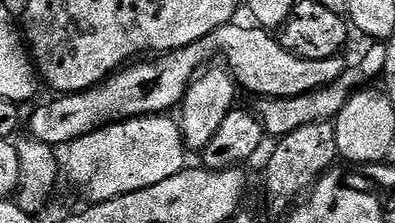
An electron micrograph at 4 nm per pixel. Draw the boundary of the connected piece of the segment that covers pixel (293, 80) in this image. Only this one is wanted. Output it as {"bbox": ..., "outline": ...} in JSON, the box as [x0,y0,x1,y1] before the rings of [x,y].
{"bbox":[27,23,347,149],"outline":[[[227,23],[191,46],[183,46],[179,50],[153,58],[157,60],[122,67],[102,80],[97,87],[89,88],[86,92],[57,94],[52,97],[54,100],[49,100],[46,104],[38,103],[38,108],[27,116],[30,134],[39,143],[47,144],[53,149],[60,143],[71,143],[72,140],[91,134],[97,128],[114,121],[172,113],[184,98],[189,83],[212,61],[209,59],[217,55],[229,59],[227,67],[233,73],[238,89],[245,91],[246,88],[254,98],[295,98],[335,82],[345,72],[347,64],[346,61],[341,61],[340,55],[322,60],[303,58],[283,47],[272,31],[256,26],[244,28],[237,23]]]}

